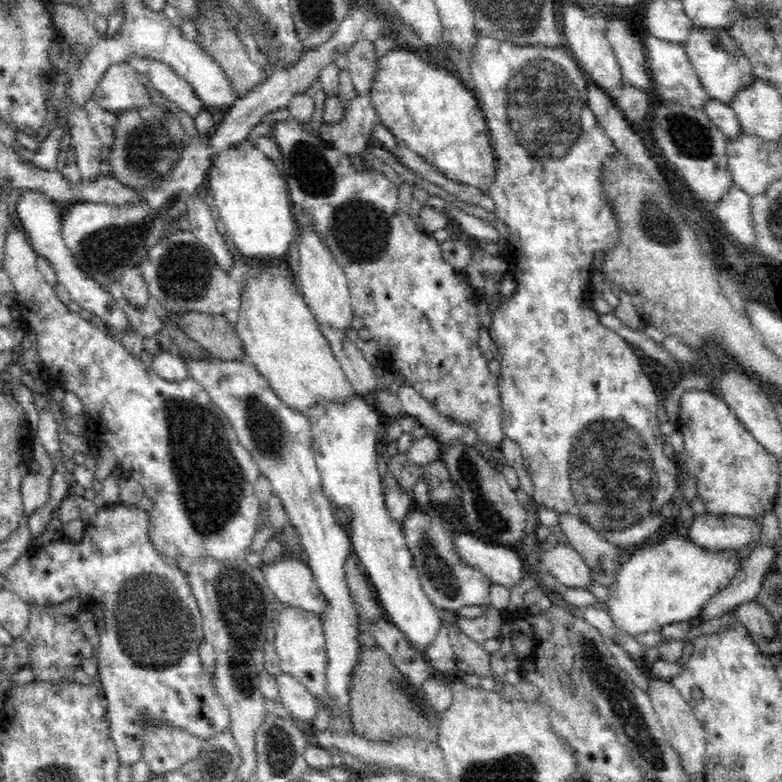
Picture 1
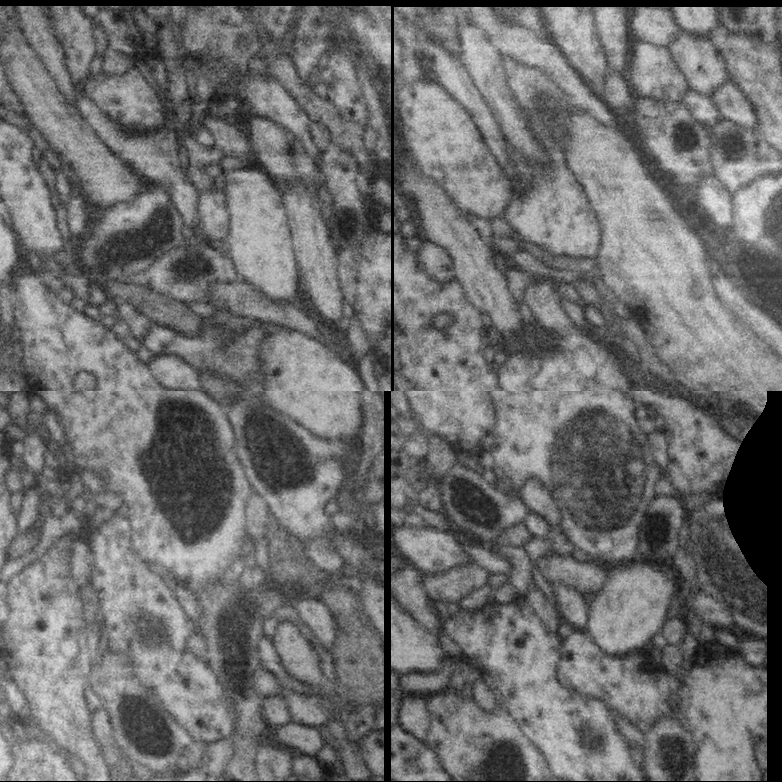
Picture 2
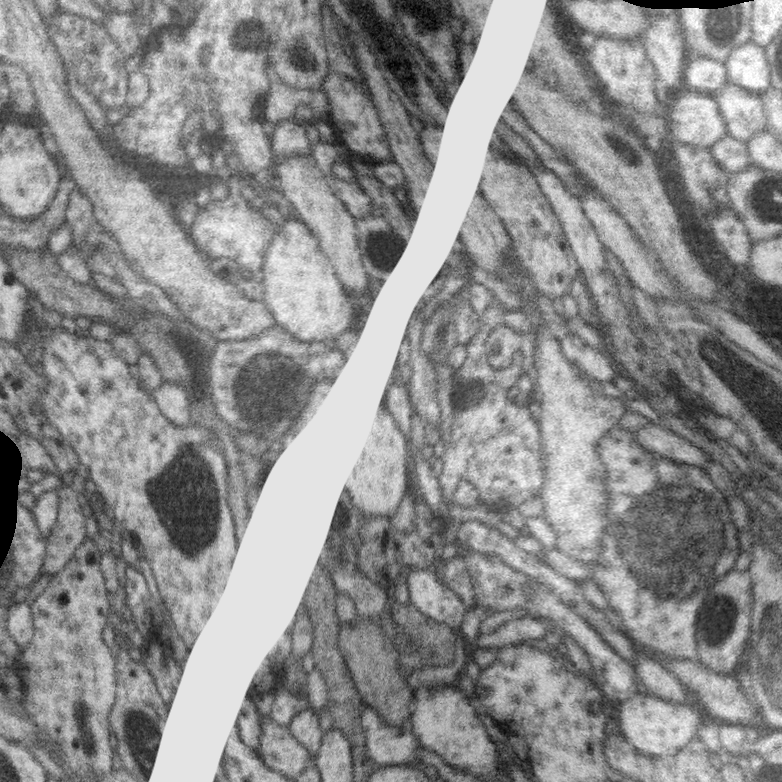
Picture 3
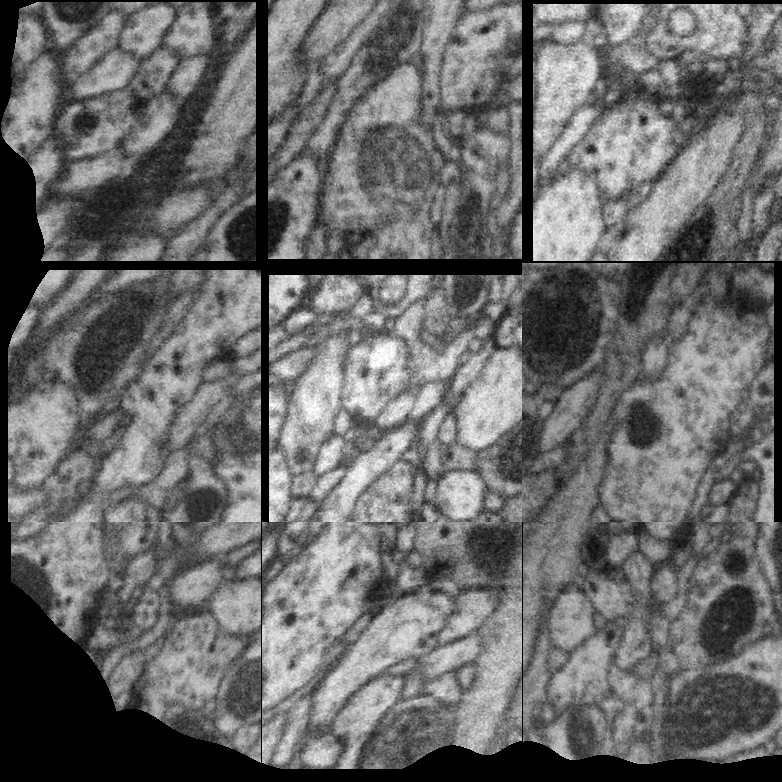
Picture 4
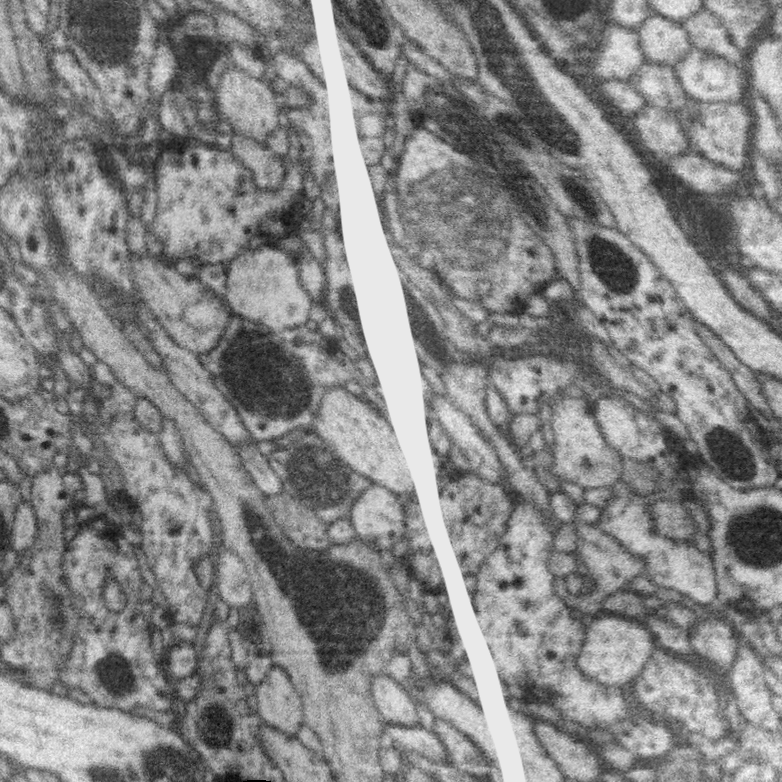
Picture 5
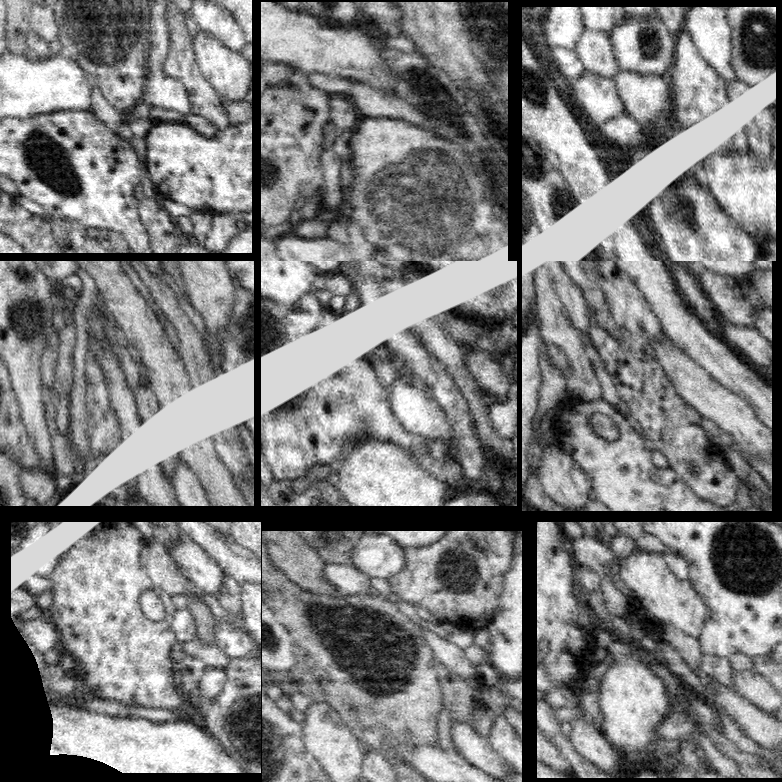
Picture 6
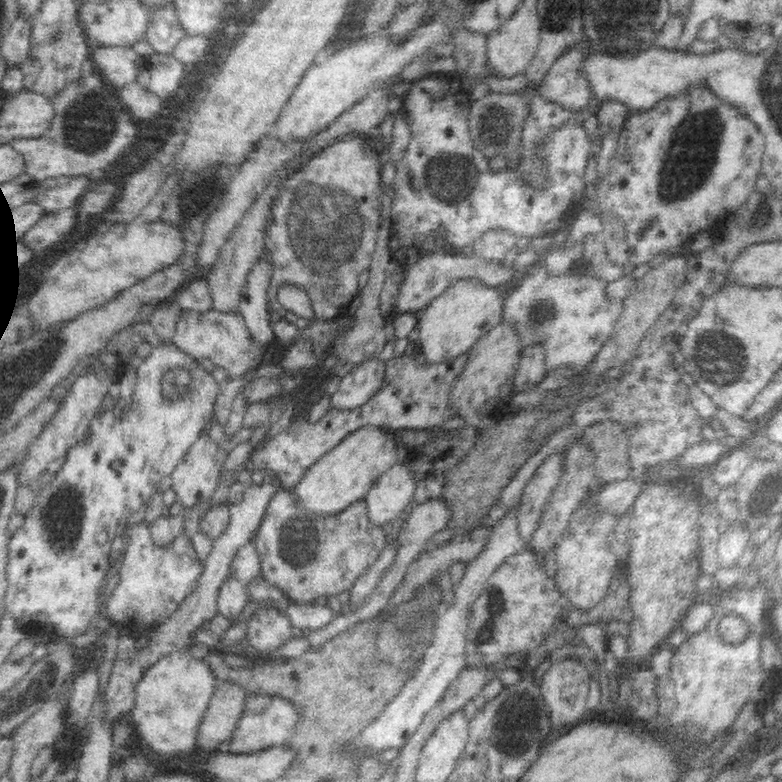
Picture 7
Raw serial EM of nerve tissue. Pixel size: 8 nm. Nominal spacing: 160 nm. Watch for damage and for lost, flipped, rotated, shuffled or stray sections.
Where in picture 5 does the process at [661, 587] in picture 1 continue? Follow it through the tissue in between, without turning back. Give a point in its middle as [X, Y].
[615, 649]

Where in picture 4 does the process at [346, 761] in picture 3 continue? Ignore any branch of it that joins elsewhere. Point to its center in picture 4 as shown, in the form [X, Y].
[572, 620]

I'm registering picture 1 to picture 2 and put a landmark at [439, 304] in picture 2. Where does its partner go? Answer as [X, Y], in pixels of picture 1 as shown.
[436, 297]

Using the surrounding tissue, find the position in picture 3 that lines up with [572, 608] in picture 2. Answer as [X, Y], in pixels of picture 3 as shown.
[614, 684]

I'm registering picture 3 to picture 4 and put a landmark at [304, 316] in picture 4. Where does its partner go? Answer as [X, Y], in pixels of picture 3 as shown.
[604, 387]

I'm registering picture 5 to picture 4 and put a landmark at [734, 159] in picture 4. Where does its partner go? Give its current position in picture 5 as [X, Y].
[91, 244]

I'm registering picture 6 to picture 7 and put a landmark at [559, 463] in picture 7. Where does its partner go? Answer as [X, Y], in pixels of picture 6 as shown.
[190, 499]

